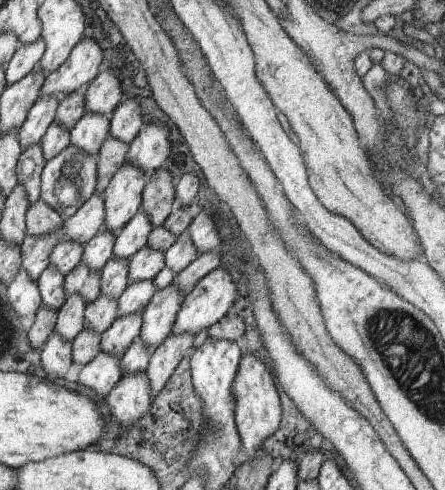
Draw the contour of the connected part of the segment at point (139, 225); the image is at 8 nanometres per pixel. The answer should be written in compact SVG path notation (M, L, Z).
M145 210L137 213L116 236L113 255L121 260L129 261L131 256L147 244L149 235L154 229Z

